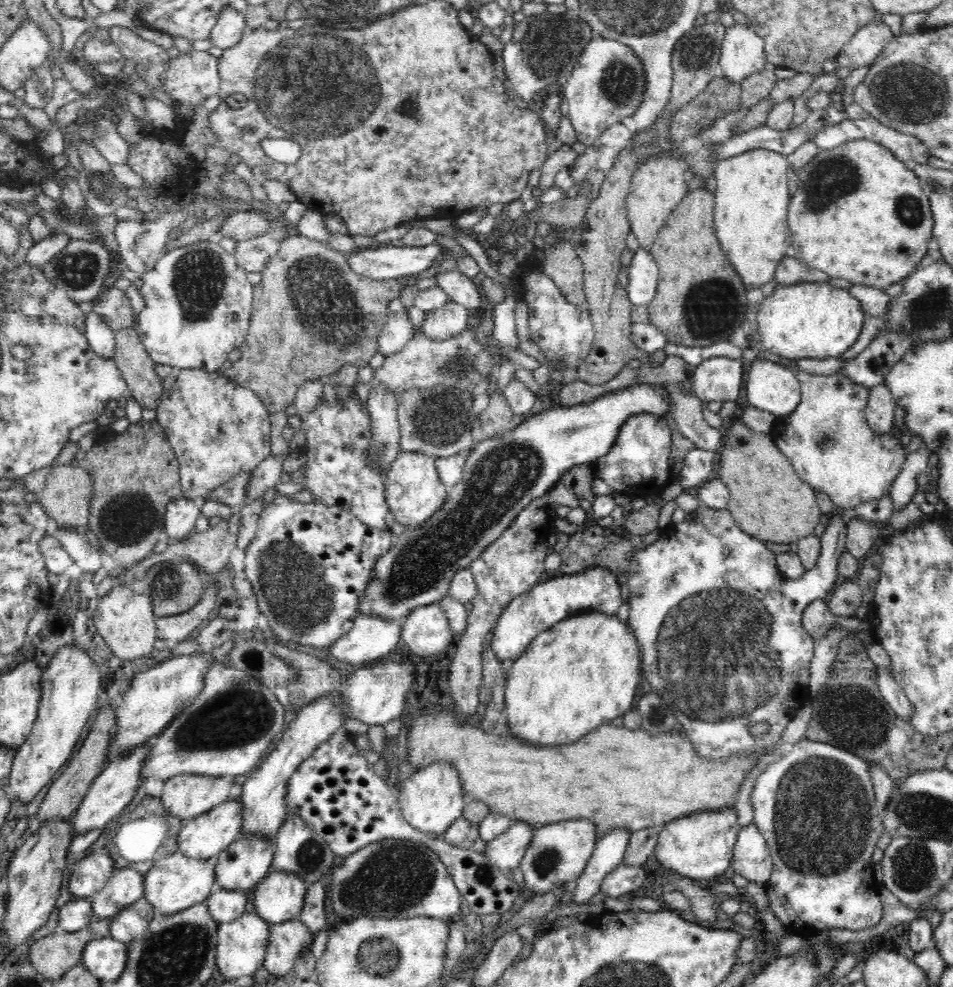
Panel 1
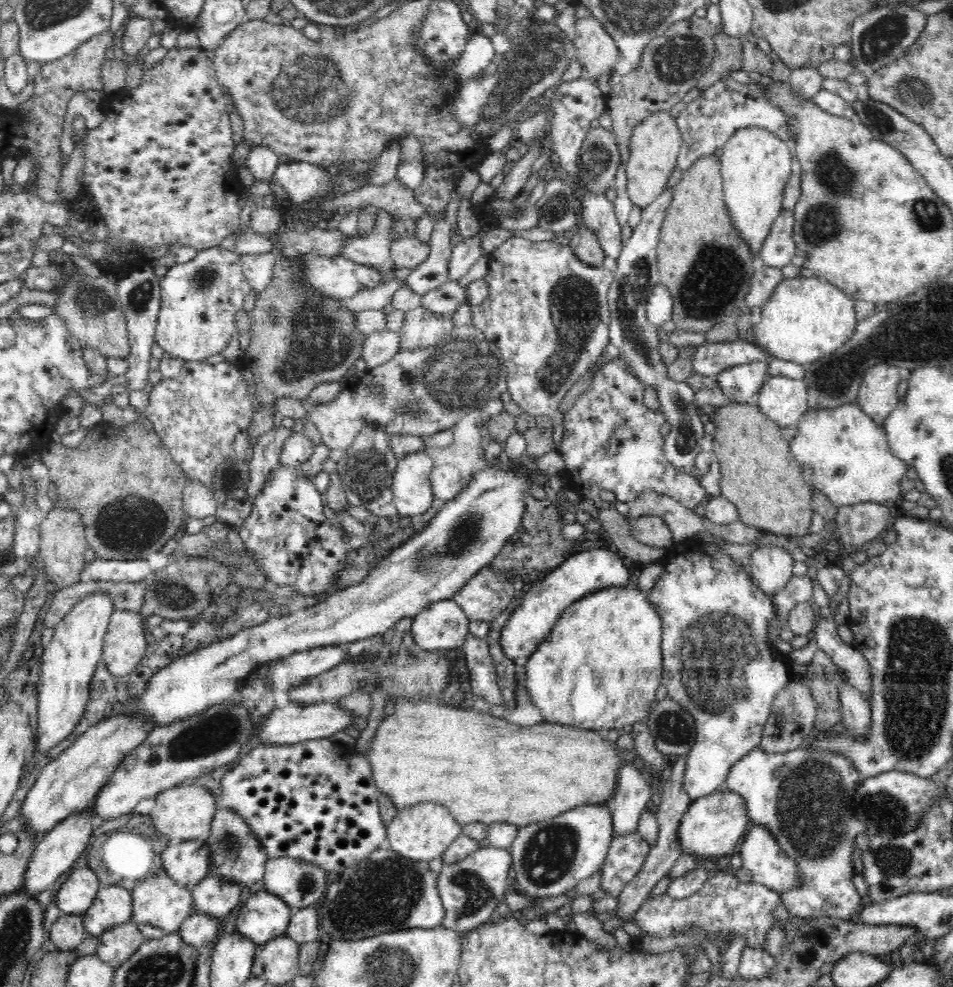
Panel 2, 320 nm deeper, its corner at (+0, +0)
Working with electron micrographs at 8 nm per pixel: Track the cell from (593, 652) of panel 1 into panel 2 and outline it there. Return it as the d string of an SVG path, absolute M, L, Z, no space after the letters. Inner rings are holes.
M610 587L605 589L597 590L596 592L590 593L589 595L583 596L580 600L573 602L564 612L562 616L557 620L557 623L554 625L554 628L550 631L550 634L546 637L546 640L542 644L538 645L538 648L528 657L528 663L525 665L526 668L526 689L528 693L532 696L534 705L540 709L540 713L545 718L545 722L550 722L552 724L560 724L568 726L570 728L576 728L578 730L586 731L599 731L601 729L606 730L606 732L619 730L621 731L623 727L635 724L637 721L646 720L648 717L651 707L656 703L656 691L662 683L662 672L663 672L663 658L662 658L662 619L658 615L658 609L654 607L654 604L650 603L648 600L648 591L642 591L636 588L629 587Z

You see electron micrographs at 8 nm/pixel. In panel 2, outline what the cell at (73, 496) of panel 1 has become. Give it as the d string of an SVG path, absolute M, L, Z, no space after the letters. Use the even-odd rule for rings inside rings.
M52 508L41 522L41 543L39 548L39 562L47 578L51 580L55 591L79 583L80 573L87 564L84 552L87 548L85 526L79 512L68 508Z

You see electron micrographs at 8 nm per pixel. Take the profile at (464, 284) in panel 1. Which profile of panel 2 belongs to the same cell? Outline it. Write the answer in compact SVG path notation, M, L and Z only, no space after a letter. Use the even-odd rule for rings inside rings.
M433 218L434 231L429 240L431 250L425 262L408 275L406 285L416 294L424 295L448 281L448 264L452 258L450 238L452 226L446 218Z

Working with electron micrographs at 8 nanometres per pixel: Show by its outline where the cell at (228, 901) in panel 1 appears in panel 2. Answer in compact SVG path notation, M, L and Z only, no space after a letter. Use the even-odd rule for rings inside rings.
M190 914L180 925L177 933L181 939L194 948L202 947L206 942L211 941L222 928L219 924L221 918L214 918L207 914Z

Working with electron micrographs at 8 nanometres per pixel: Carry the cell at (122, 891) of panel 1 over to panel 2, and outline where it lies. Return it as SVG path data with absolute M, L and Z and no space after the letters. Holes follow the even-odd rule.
M119 885L99 886L96 900L80 914L88 936L102 936L106 930L131 920L133 898Z

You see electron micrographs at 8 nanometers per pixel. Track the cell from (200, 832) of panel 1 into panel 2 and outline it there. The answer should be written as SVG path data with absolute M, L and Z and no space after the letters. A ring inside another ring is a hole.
M206 835L194 840L170 842L161 852L162 871L176 884L195 886L209 871L210 849Z

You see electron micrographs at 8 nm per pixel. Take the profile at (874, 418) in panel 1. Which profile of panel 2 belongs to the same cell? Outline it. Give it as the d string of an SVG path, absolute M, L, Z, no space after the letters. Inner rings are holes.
M874 365L862 377L857 403L878 424L882 424L901 399L898 396L901 381L898 370L899 367L892 365Z

